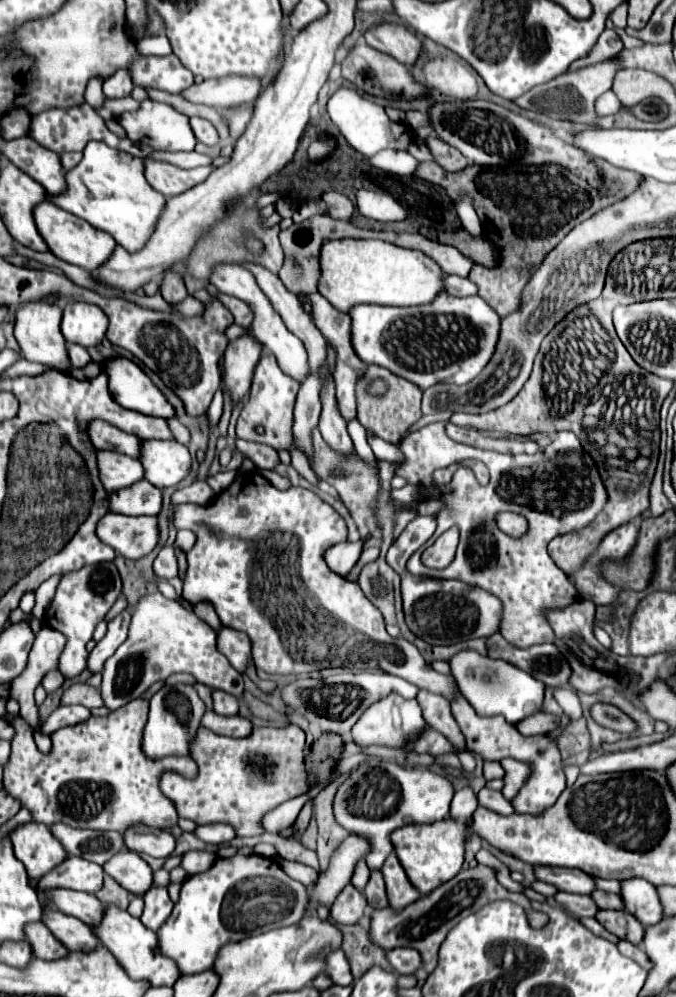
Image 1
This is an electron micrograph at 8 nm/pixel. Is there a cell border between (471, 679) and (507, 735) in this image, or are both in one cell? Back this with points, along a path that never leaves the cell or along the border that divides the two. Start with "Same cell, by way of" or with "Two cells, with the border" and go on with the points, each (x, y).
Two cells, with the border (455, 687), (461, 690), (463, 697), (469, 701), (473, 709), (480, 716), (500, 715), (505, 718), (507, 723), (515, 725)

